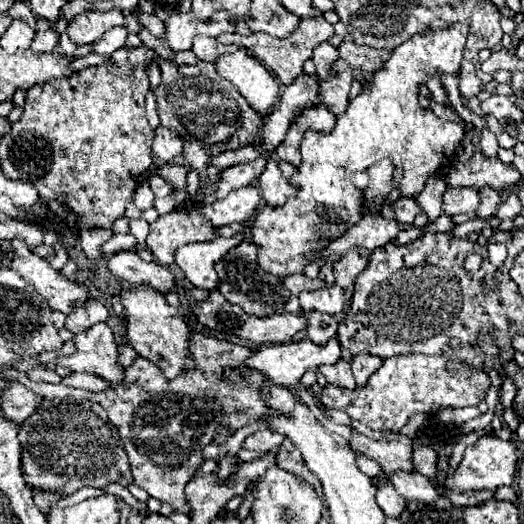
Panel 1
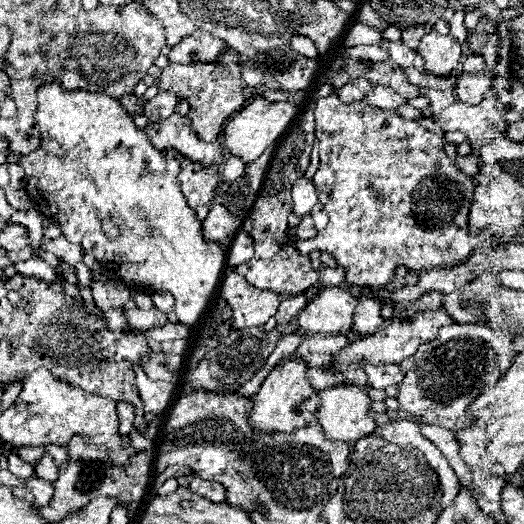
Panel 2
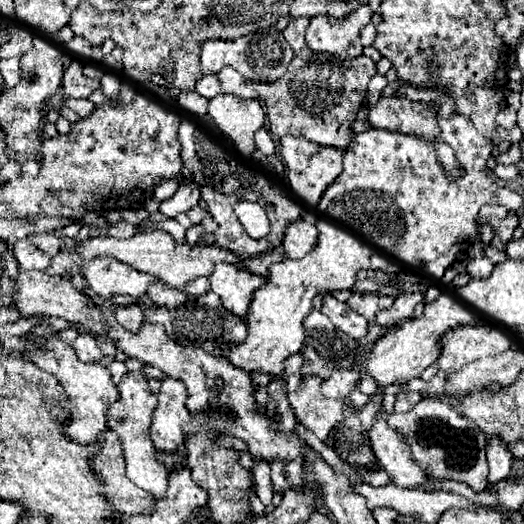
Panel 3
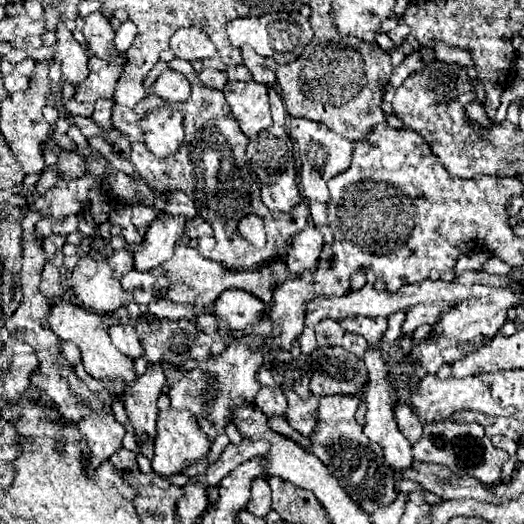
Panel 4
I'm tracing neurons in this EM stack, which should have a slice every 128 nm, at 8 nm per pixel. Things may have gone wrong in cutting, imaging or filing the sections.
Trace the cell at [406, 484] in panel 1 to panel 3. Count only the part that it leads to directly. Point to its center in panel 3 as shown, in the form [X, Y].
[390, 448]

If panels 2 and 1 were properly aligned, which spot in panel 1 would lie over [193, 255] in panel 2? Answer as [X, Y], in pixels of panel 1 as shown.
[296, 207]

